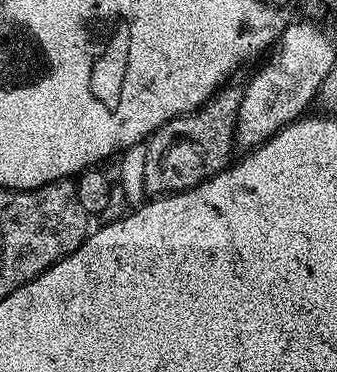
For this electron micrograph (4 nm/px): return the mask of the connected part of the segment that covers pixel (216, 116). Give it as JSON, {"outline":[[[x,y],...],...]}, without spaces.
{"outline":[[[223,87],[192,114],[178,116],[150,135],[145,145],[144,186],[147,193],[165,196],[171,192],[187,192],[231,163],[230,151],[236,148],[234,127],[238,121],[243,89],[230,87]]]}

